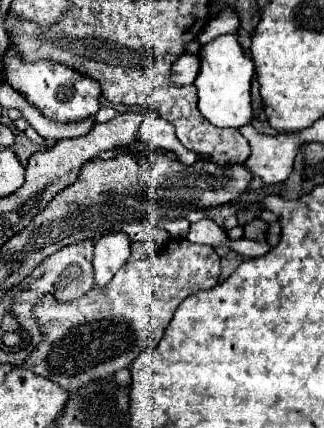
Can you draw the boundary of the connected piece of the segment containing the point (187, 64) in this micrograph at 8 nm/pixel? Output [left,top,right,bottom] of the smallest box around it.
[172,52,200,84]

